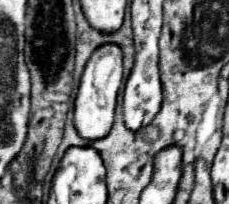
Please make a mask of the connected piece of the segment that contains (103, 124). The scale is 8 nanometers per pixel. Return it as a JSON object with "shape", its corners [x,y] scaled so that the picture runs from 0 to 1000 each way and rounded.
{"shape":[[[454,211],[384,289],[323,505],[323,613],[367,681],[463,672],[463,652],[489,632],[524,407],[533,407],[533,250],[507,211]]]}

